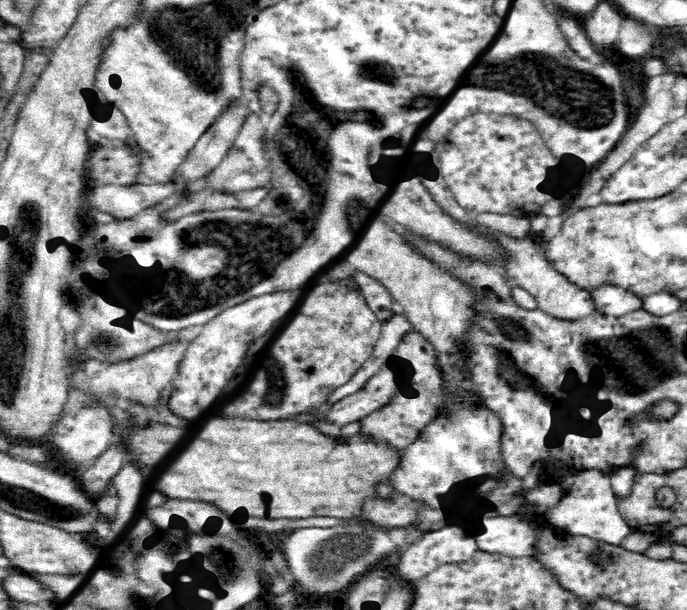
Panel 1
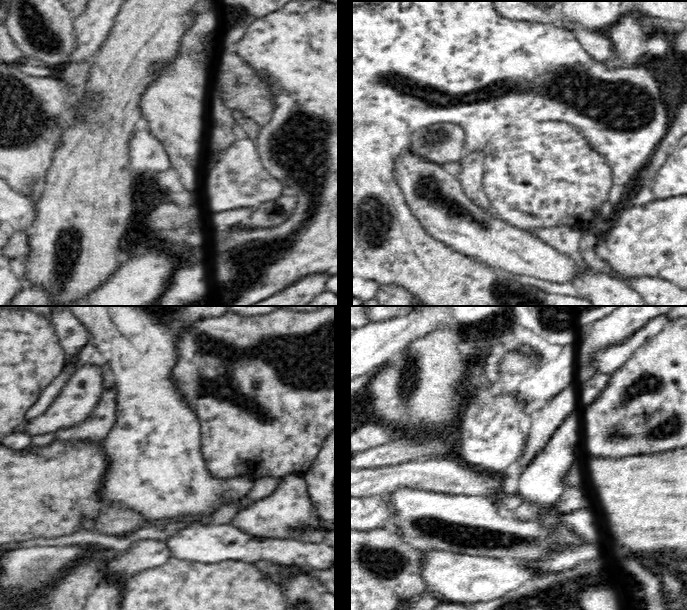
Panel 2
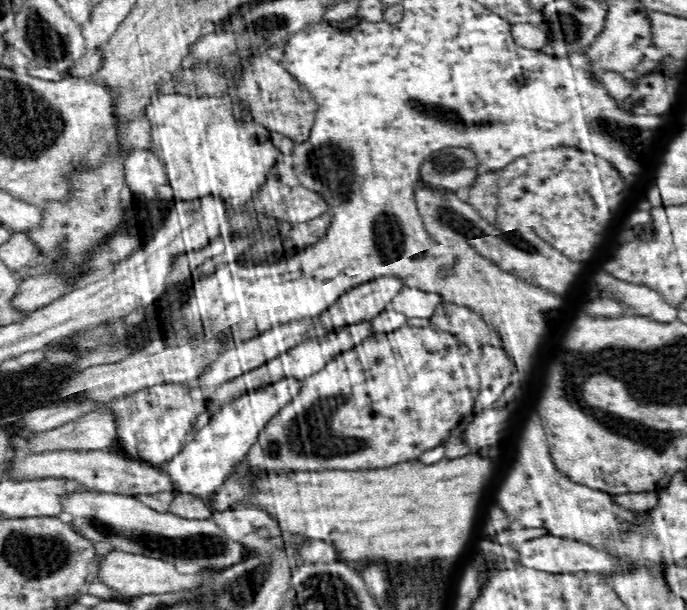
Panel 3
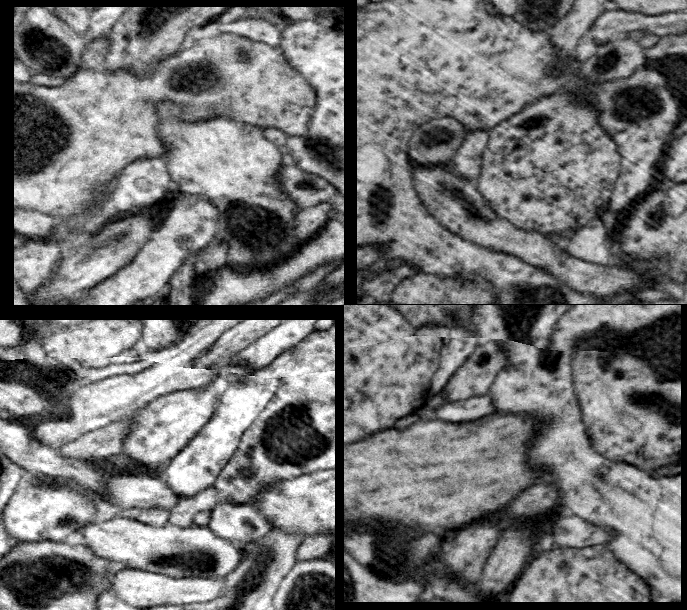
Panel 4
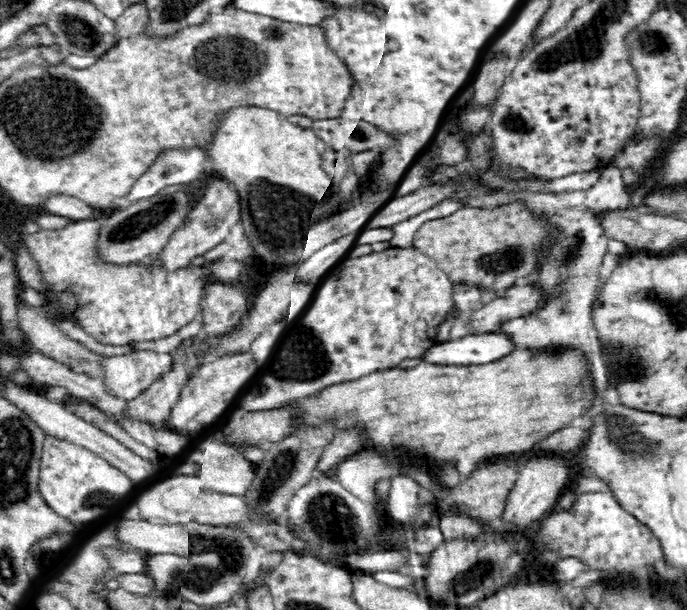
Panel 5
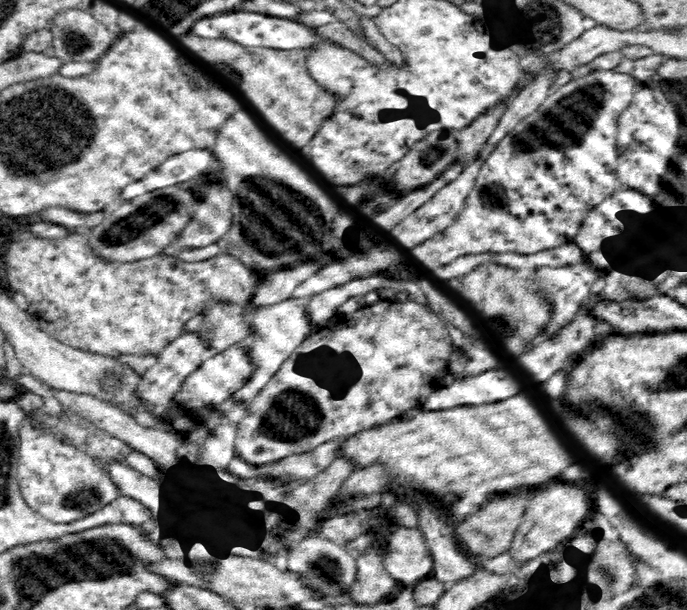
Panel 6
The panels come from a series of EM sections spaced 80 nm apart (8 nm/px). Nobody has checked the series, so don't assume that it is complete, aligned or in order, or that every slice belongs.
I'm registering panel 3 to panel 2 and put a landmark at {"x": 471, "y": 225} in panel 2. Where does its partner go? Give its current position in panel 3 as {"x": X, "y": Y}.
{"x": 511, "y": 246}

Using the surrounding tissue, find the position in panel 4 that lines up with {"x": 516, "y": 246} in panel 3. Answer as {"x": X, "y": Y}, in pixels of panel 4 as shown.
{"x": 473, "y": 218}

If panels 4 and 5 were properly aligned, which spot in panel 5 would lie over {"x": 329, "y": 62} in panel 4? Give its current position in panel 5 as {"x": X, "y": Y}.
{"x": 355, "y": 44}

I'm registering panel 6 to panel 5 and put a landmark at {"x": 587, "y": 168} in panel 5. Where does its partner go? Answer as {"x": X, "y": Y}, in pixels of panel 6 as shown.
{"x": 557, "y": 244}

